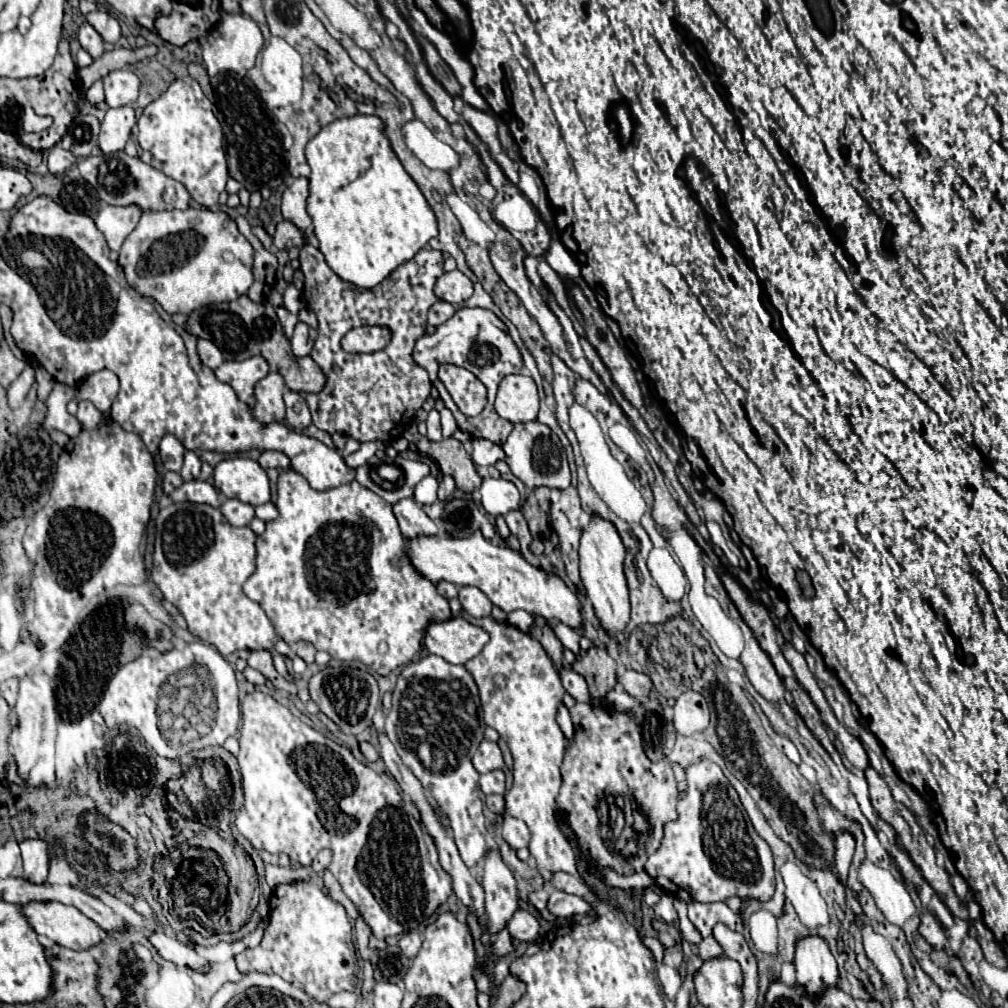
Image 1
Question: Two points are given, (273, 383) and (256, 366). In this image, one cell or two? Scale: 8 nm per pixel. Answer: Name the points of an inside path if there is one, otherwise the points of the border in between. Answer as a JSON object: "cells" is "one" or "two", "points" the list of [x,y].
{"cells":"two","points":[[252,408],[254,408],[255,406],[255,385],[257,384],[257,381],[260,381],[261,379],[263,379],[263,377],[266,377],[270,372]]}

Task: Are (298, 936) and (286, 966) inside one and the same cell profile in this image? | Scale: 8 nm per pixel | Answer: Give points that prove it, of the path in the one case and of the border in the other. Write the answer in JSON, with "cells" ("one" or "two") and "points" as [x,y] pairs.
{"cells":"one","points":[[294,951]]}

